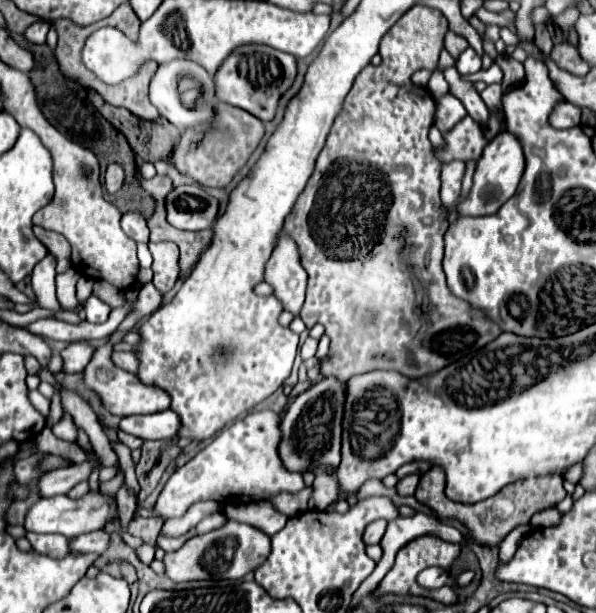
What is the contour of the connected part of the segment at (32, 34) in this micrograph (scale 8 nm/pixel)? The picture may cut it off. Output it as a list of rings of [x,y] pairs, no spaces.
[[[38,22],[38,24],[32,24],[26,32],[24,32],[24,38],[32,44],[44,44],[46,40],[46,34],[48,34],[48,24],[46,22]]]

